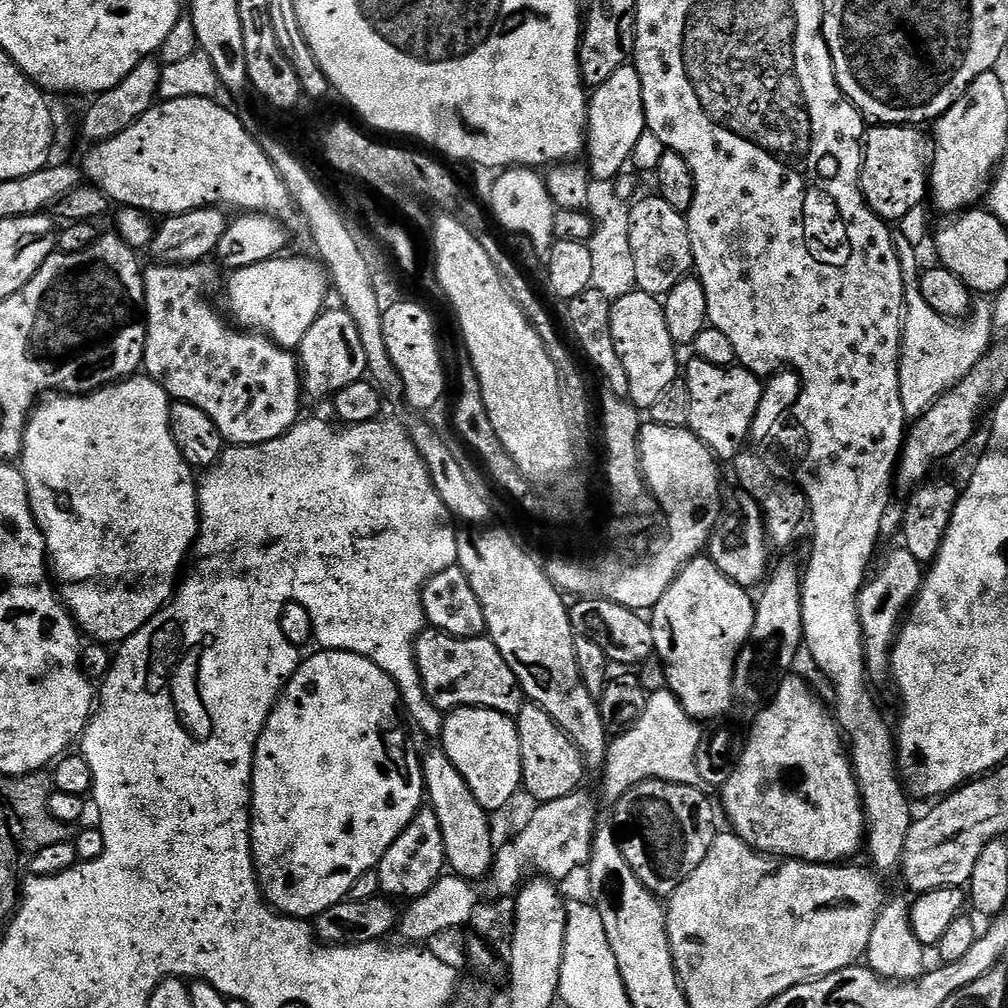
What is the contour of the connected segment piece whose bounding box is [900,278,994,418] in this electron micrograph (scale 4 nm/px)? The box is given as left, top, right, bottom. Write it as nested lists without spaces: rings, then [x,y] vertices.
[[[905,279],[904,337],[900,343],[900,397],[905,417],[921,416],[939,396],[958,386],[992,347],[992,304],[979,304],[967,318],[943,316],[926,306],[915,279]]]

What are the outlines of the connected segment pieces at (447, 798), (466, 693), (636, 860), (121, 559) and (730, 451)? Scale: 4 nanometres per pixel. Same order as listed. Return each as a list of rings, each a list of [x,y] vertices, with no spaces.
[[[436,750],[422,760],[424,770],[424,787],[427,803],[438,814],[438,826],[442,826],[442,842],[444,843],[444,859],[447,867],[455,875],[464,880],[480,882],[492,870],[494,859],[494,843],[492,844],[492,824],[489,813],[470,794],[470,786],[466,786],[466,778],[458,774],[454,762],[450,762],[443,750]]]
[[[425,630],[416,640],[416,665],[430,702],[445,714],[453,708],[492,708],[503,716],[515,718],[524,709],[526,697],[514,670],[506,666],[506,658],[502,658],[498,646],[484,636],[458,638]]]
[[[645,780],[614,804],[614,831],[622,854],[626,862],[630,862],[630,870],[634,870],[636,877],[654,895],[671,896],[680,883],[702,866],[702,858],[706,858],[718,834],[716,812],[708,798],[708,792],[699,792],[690,786]]]
[[[137,374],[127,380],[99,388],[97,392],[87,394],[52,394],[37,403],[28,418],[28,427],[24,429],[24,450],[22,453],[22,471],[28,487],[28,497],[36,524],[44,535],[44,547],[48,549],[50,575],[60,593],[60,599],[68,608],[68,613],[76,622],[85,637],[105,646],[116,646],[129,640],[135,632],[142,630],[154,614],[158,614],[172,599],[178,581],[182,576],[180,563],[193,551],[196,538],[200,535],[200,497],[198,480],[186,458],[178,450],[170,430],[170,397],[158,381],[147,374]]]
[[[692,358],[692,361],[688,364],[686,379],[690,386],[690,422],[687,427],[688,431],[694,433],[710,449],[713,456],[721,461],[735,461],[737,454],[745,451],[746,445],[749,443],[751,426],[758,412],[759,403],[762,402],[765,385],[762,383],[761,377],[739,366],[723,368],[722,366],[714,366],[710,362],[699,358]]]

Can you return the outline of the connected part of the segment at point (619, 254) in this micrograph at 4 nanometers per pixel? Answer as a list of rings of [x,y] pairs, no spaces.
[[[591,179],[588,188],[587,212],[593,219],[595,230],[589,241],[594,267],[593,287],[602,290],[613,301],[637,289],[634,256],[630,250],[631,205],[620,196],[616,184],[611,180]]]

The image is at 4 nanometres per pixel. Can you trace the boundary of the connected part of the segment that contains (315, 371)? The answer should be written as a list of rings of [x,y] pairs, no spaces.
[[[343,306],[329,307],[306,330],[298,349],[298,363],[302,377],[302,392],[312,400],[324,400],[335,397],[346,386],[365,379],[368,376],[366,349],[358,334],[358,326]]]

